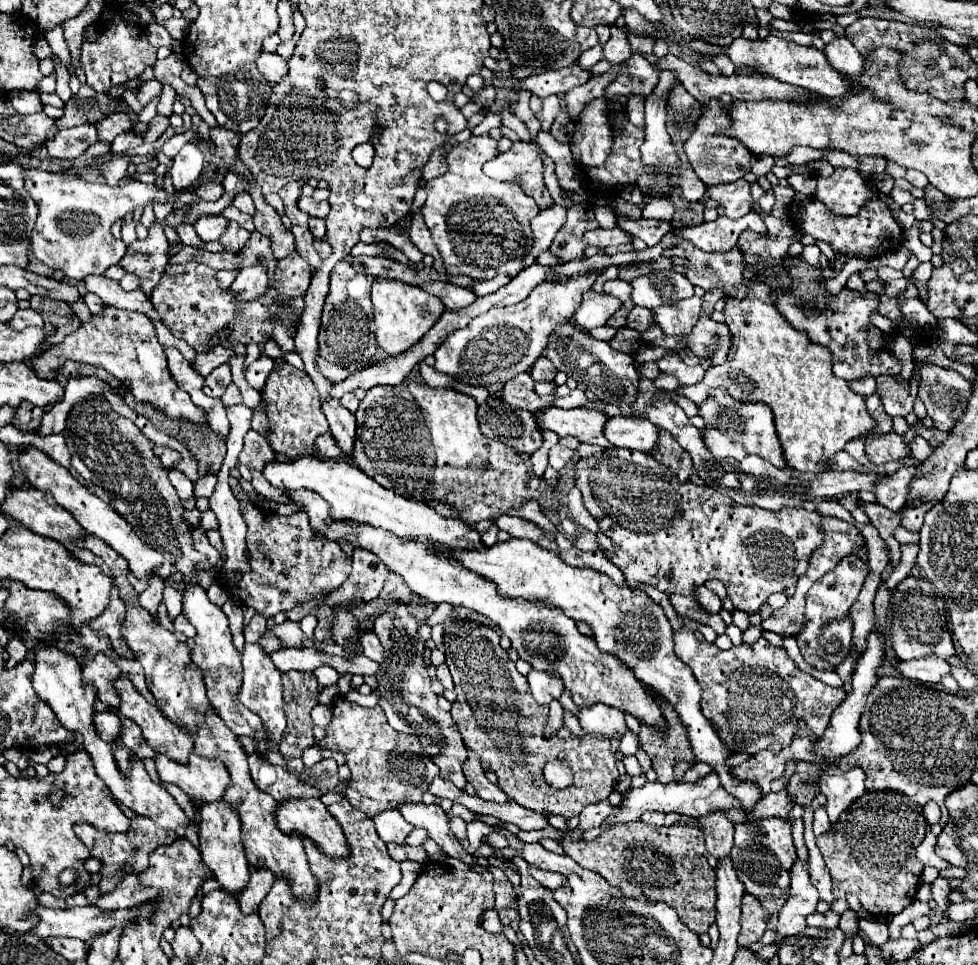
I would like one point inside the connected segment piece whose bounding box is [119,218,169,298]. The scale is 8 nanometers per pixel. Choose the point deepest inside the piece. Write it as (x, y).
(147, 258)

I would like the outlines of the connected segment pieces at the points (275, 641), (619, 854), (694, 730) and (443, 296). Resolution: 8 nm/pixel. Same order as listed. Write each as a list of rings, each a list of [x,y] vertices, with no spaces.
[[[265,632],[265,636],[259,640],[259,646],[263,648],[265,654],[273,654],[273,652],[277,652],[277,650],[283,648],[281,640],[273,632]]]
[[[627,822],[627,824],[615,824],[611,830],[603,830],[603,834],[591,842],[585,840],[571,840],[571,838],[559,838],[557,840],[565,854],[575,858],[581,866],[601,874],[611,886],[619,888],[625,896],[631,898],[647,898],[649,902],[665,902],[675,908],[679,918],[695,932],[707,932],[708,928],[716,923],[716,892],[715,871],[707,862],[707,850],[705,850],[705,838],[699,828],[693,826],[649,826],[645,822]]]
[[[509,538],[483,550],[453,550],[451,554],[467,570],[479,574],[485,580],[491,580],[497,586],[497,592],[505,598],[523,596],[529,600],[543,600],[561,608],[565,614],[569,614],[569,618],[587,622],[593,628],[593,638],[601,652],[619,658],[633,670],[633,674],[637,674],[647,690],[659,698],[665,698],[665,702],[675,710],[681,724],[685,726],[695,758],[709,764],[719,776],[721,786],[741,802],[741,810],[751,814],[763,794],[757,784],[739,782],[733,776],[733,770],[727,764],[727,758],[733,752],[703,716],[699,706],[701,686],[695,682],[689,666],[685,666],[685,662],[681,662],[673,652],[673,630],[663,608],[655,604],[643,590],[621,588],[601,572],[567,566],[555,554],[521,538]]]
[[[429,282],[429,286],[421,286],[421,288],[433,296],[437,296],[449,312],[461,310],[461,308],[465,308],[477,300],[477,296],[471,290],[461,290],[457,286],[445,284],[445,282]]]

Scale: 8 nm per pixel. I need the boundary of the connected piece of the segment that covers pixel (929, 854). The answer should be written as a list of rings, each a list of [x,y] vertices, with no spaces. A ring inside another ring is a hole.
[[[926,822],[926,836],[917,846],[917,858],[925,864],[925,866],[933,866],[933,868],[937,868],[937,870],[941,870],[941,868],[947,868],[949,866],[949,862],[945,862],[943,858],[939,858],[937,854],[935,854],[935,846],[937,842],[937,837],[931,832],[931,825]]]

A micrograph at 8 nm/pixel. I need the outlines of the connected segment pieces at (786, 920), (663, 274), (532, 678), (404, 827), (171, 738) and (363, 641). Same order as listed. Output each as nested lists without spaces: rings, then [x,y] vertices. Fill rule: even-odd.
[[[795,860],[793,874],[791,874],[791,888],[787,892],[787,900],[783,908],[779,910],[777,920],[777,938],[773,944],[781,944],[789,936],[797,936],[807,928],[805,918],[815,912],[819,892],[809,880],[809,864],[801,864],[801,860]]]
[[[657,270],[649,276],[637,276],[629,280],[629,284],[633,304],[645,308],[673,304],[693,296],[693,284],[683,274],[673,270]]]
[[[531,670],[527,674],[527,680],[535,702],[541,706],[547,706],[551,700],[557,700],[565,690],[561,678],[551,678],[551,674],[541,674],[537,670]]]
[[[399,810],[379,812],[377,816],[373,816],[373,824],[383,842],[395,842],[395,844],[405,844],[405,838],[413,830],[413,826],[409,826],[409,822],[401,818]]]
[[[121,674],[121,678],[117,680],[117,692],[119,692],[119,696],[121,696],[121,706],[119,706],[119,710],[141,728],[145,742],[147,742],[155,752],[165,754],[169,760],[173,760],[173,762],[177,762],[177,764],[187,764],[189,752],[193,750],[193,738],[187,736],[187,732],[183,732],[183,728],[179,728],[179,726],[175,726],[173,722],[169,722],[167,716],[165,716],[157,706],[149,704],[149,702],[135,690],[135,686],[131,684],[131,680],[129,680],[125,674]]]
[[[365,630],[359,634],[359,644],[363,648],[363,654],[375,662],[383,662],[385,660],[385,652],[383,646],[379,642],[379,638],[375,636],[373,630]]]

